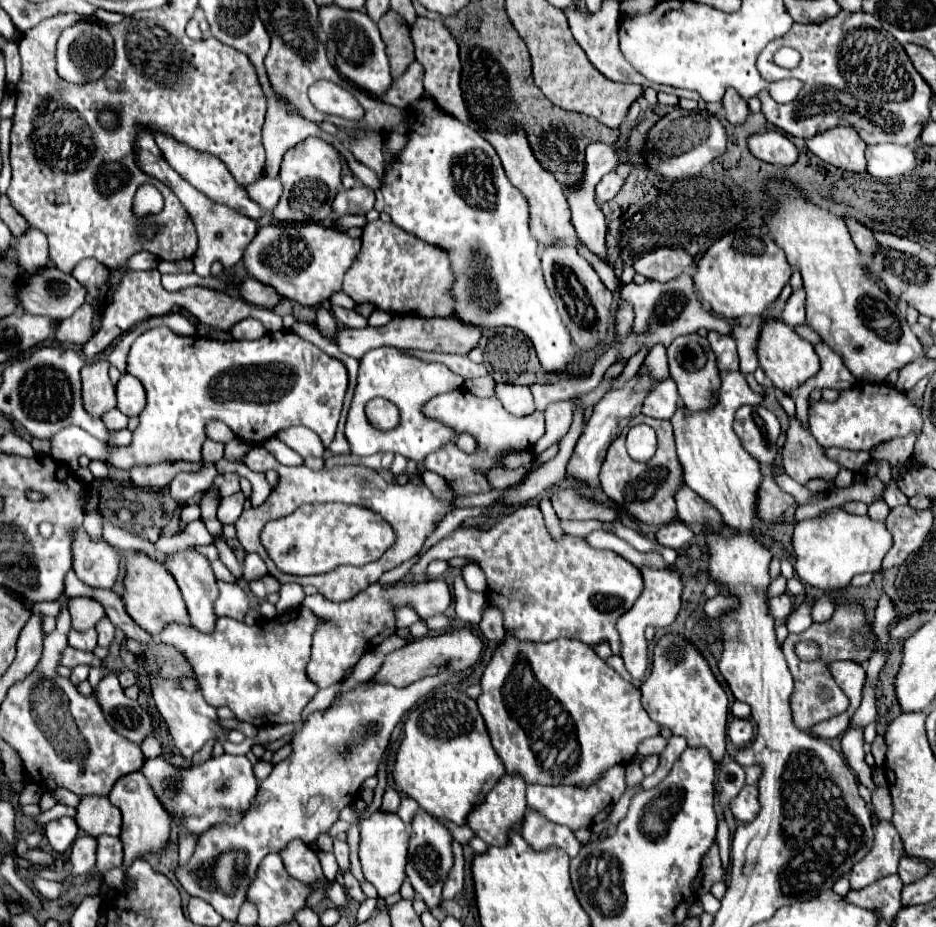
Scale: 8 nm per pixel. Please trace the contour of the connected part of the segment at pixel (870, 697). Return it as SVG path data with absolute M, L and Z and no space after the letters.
M867 680L865 688L863 688L863 702L861 702L859 710L855 712L851 724L855 724L855 726L867 726L869 722L875 720L875 712L877 712L875 710L875 690L871 688L871 684Z

